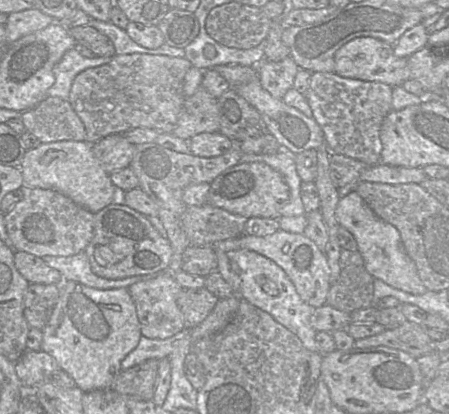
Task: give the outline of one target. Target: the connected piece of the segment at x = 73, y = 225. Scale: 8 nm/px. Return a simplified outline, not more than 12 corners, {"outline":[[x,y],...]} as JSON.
{"outline":[[23,185],[4,215],[14,251],[72,256],[94,214],[63,194]]}

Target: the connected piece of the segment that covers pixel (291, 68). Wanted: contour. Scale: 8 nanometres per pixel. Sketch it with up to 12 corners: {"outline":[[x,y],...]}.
{"outline":[[288,56],[257,65],[262,87],[276,99],[293,88],[300,70]]}

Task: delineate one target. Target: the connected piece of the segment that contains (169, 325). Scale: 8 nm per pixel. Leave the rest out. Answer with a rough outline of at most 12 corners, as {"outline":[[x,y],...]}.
{"outline":[[169,271],[127,289],[141,335],[167,339],[185,328],[183,288]]}

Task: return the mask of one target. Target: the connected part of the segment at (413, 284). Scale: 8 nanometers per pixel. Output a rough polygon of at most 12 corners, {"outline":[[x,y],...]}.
{"outline":[[356,190],[335,215],[375,279],[414,295],[427,288],[400,232]]}

